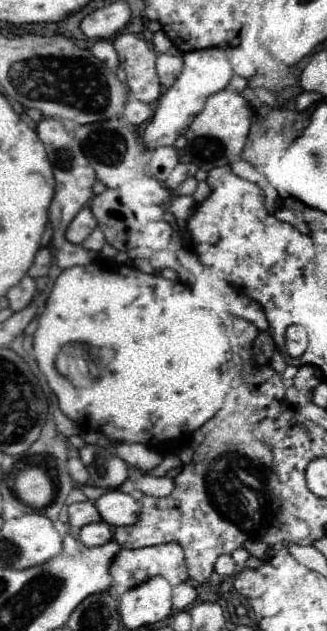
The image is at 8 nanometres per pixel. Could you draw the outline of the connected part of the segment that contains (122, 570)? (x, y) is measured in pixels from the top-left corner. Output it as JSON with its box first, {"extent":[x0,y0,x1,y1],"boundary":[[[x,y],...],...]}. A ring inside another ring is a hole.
{"extent":[110,542,188,596],"boundary":[[[176,542],[160,544],[160,546],[146,546],[146,548],[136,548],[136,550],[122,548],[112,560],[110,574],[112,574],[112,590],[116,592],[116,596],[122,596],[124,592],[136,588],[138,584],[142,584],[154,576],[166,578],[170,582],[170,586],[176,586],[176,584],[182,584],[188,580],[188,570],[186,570],[182,546],[178,546]]]}

